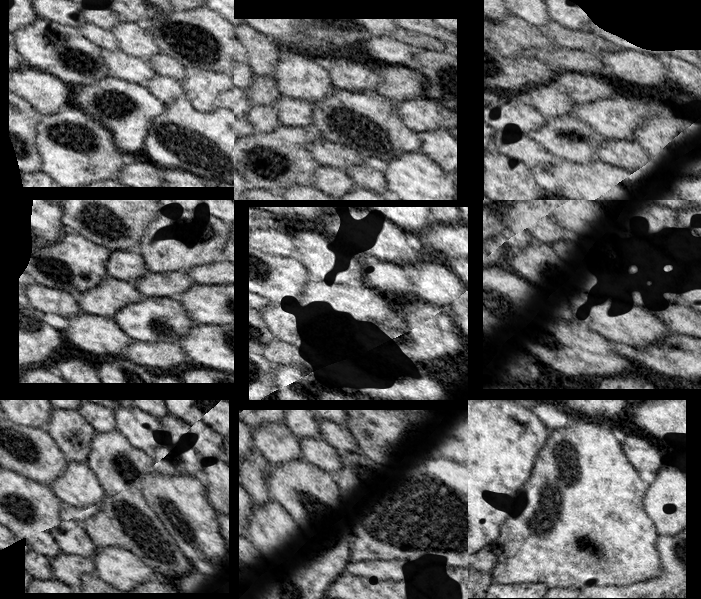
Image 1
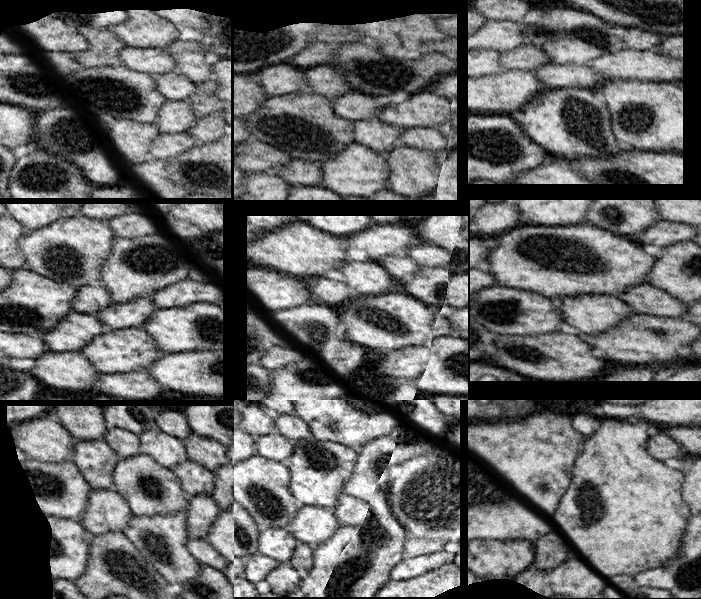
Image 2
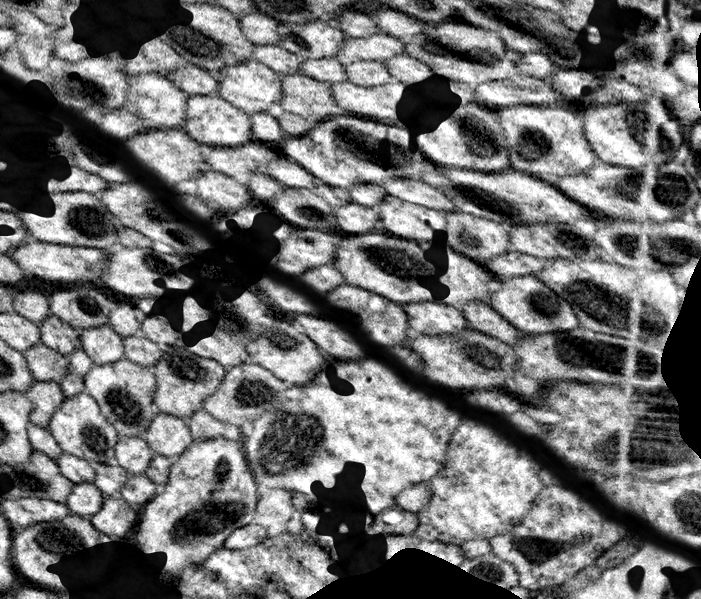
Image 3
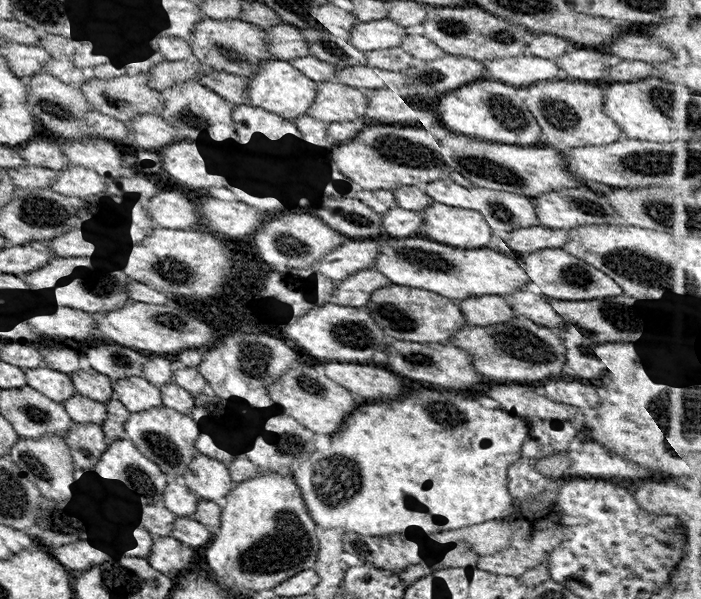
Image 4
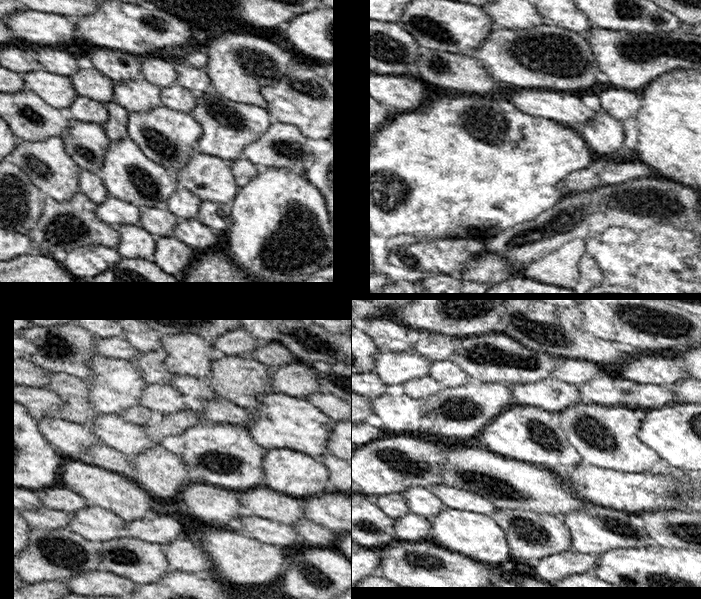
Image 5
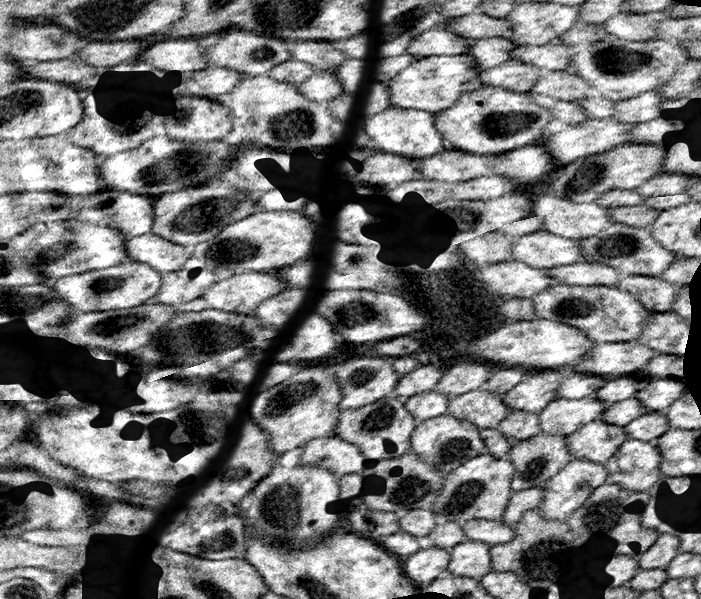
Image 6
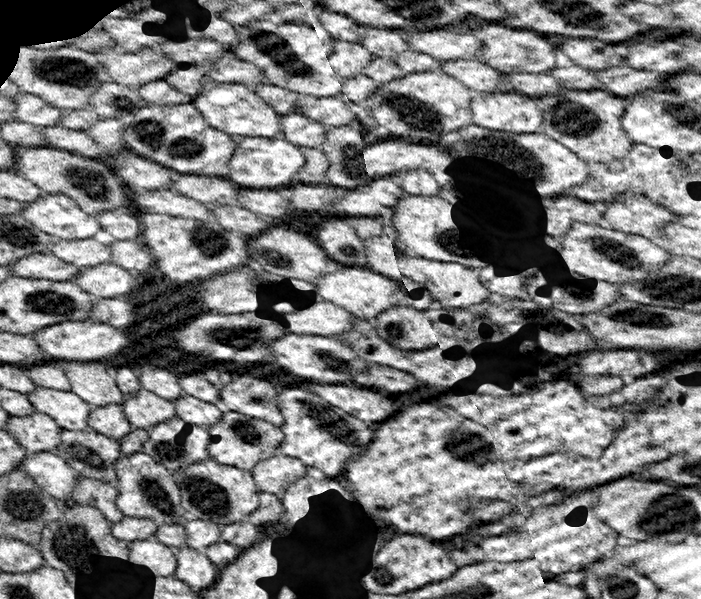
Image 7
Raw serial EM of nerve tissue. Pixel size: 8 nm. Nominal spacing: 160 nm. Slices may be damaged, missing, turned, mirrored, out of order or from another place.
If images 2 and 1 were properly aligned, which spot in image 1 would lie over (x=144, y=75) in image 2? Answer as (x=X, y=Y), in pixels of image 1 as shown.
(x=213, y=19)

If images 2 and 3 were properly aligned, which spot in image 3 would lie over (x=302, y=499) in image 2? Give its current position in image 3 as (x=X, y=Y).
(x=165, y=415)

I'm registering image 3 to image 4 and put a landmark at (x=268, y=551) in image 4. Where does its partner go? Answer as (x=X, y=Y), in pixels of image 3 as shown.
(x=219, y=505)

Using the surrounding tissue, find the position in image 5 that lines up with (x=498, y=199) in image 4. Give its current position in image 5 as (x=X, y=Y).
(x=539, y=528)

